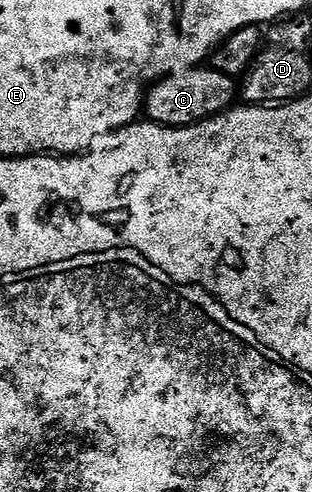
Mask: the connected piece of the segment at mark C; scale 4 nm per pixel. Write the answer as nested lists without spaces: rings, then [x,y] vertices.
[[[212,67],[182,69],[180,73],[170,73],[160,81],[148,86],[143,113],[154,126],[170,129],[188,129],[200,121],[216,119],[234,104],[233,96],[239,93],[239,85],[226,73]]]

